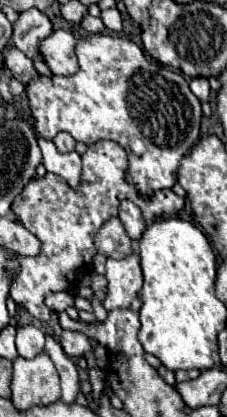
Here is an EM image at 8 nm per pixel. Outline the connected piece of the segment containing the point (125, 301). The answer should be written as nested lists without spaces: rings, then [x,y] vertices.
[[[131,253],[123,259],[107,259],[105,263],[105,277],[109,281],[109,299],[105,299],[105,309],[131,309],[139,311],[141,301],[137,297],[143,275],[139,265],[139,255]]]

